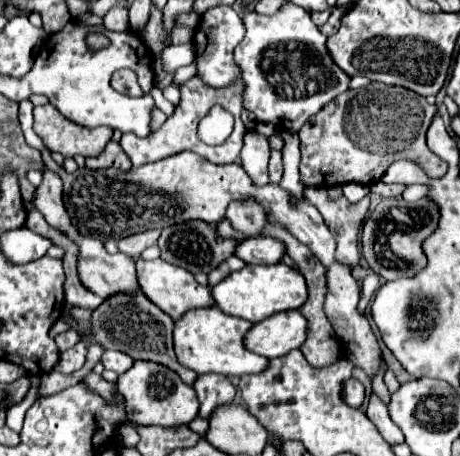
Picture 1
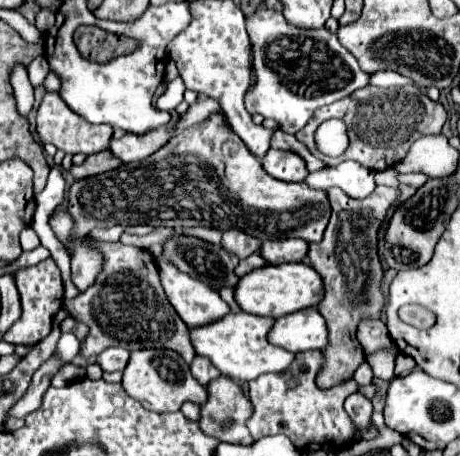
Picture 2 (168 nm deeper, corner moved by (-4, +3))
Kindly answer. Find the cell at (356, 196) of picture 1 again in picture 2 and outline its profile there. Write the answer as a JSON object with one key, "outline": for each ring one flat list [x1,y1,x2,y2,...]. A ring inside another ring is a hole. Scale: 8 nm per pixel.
{"outline":[[342,162,336,168,322,168,316,172,310,172,304,180,310,188,328,190,332,186,342,188,350,198,366,198,370,192,374,192,374,172,368,168,362,168,358,162]]}

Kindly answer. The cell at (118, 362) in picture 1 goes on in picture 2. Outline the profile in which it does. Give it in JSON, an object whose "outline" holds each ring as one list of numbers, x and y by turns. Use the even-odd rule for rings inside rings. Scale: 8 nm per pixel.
{"outline":[[106,348,106,352,102,352,98,356,98,364,104,372,114,372,114,370,124,370,128,364,130,352,126,348]]}

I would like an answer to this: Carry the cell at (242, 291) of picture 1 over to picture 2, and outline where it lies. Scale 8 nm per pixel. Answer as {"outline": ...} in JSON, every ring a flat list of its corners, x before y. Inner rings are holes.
{"outline":[[290,262,290,264,278,264,278,266,266,264,242,276,234,286,234,300,242,312,248,312,254,316,268,316,268,318,280,318,296,310,316,306,322,300,322,296,324,296,322,280,318,272,306,262]]}

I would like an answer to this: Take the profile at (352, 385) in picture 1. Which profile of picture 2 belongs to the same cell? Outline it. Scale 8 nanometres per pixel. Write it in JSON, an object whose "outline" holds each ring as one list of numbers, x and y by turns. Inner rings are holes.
{"outline":[[354,392,346,398,344,402,346,412,352,416,354,424,358,428,366,428,366,424,370,424,370,416,372,416,372,402,362,394,362,392]]}

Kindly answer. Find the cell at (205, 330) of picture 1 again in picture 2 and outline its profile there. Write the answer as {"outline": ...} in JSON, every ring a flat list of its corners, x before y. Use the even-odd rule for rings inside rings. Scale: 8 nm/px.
{"outline":[[228,312,220,320,214,320,206,326,192,328,190,330,190,342,196,350,198,356,210,358,210,362,228,378,232,380,254,380,262,374,268,372,284,372,292,360,294,354,286,352,278,346,272,346,266,340,268,330,272,328,274,320,272,318,262,318,262,316,252,316,246,312]]}

